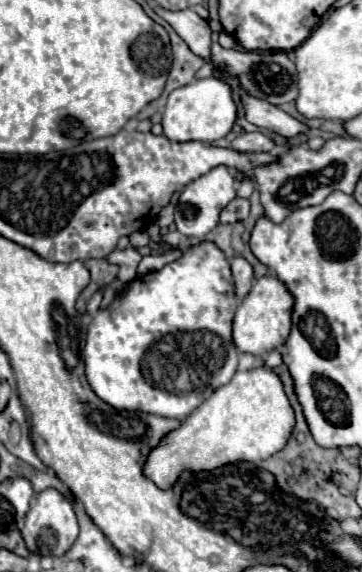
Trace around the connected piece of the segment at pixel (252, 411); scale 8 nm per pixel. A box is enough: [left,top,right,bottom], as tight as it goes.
[143,367,295,489]

